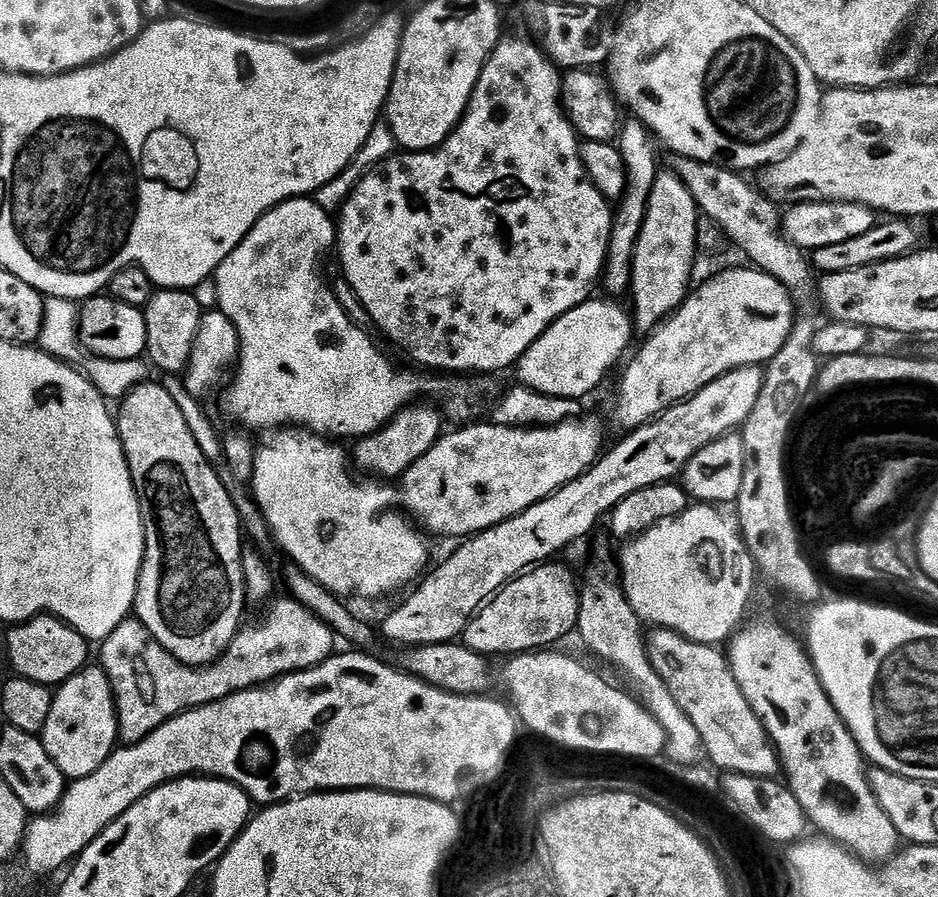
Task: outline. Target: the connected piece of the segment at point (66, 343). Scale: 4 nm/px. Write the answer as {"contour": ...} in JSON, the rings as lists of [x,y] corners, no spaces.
{"contour":[[[57,296],[47,297],[44,301],[44,321],[38,341],[39,347],[48,355],[56,360],[61,360],[63,364],[70,365],[74,371],[86,377],[109,402],[123,400],[139,384],[143,384],[149,379],[149,365],[143,359],[111,360],[86,350],[86,346],[80,340],[79,323],[80,314],[73,301],[63,300]]]}

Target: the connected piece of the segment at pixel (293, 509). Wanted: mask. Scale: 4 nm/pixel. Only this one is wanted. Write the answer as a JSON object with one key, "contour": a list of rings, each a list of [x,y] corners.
{"contour":[[[279,429],[265,436],[268,437],[265,438],[262,444],[260,442],[255,449],[255,464],[250,481],[250,490],[265,525],[268,524],[277,544],[284,550],[286,555],[290,556],[289,561],[293,565],[299,567],[303,573],[339,598],[348,598],[346,596],[378,598],[402,588],[412,581],[415,583],[425,573],[428,562],[428,546],[424,540],[426,539],[425,535],[403,513],[382,512],[379,492],[376,490],[365,490],[360,483],[350,478],[348,470],[348,464],[350,468],[350,458],[346,448],[344,450],[336,445],[339,443],[331,439],[308,433],[301,429]]]}

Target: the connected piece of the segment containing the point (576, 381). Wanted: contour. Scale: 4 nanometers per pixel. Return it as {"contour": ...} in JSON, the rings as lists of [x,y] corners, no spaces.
{"contour":[[[589,298],[574,310],[562,314],[526,350],[520,359],[519,383],[525,388],[551,396],[585,398],[604,380],[604,375],[620,360],[634,337],[629,309],[612,298]]]}

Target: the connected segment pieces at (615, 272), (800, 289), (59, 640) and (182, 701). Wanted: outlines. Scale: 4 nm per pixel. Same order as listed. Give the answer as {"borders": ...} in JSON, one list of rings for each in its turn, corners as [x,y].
{"borders":[[[[635,118],[623,121],[618,147],[621,157],[624,159],[625,178],[627,188],[614,208],[612,217],[612,233],[610,234],[610,246],[608,247],[608,263],[604,265],[602,273],[602,288],[609,297],[620,298],[620,295],[629,291],[632,283],[632,259],[638,242],[638,234],[642,230],[642,222],[646,218],[646,206],[650,198],[650,190],[656,181],[658,165],[656,154],[652,150],[654,137],[644,123]]],[[[675,154],[671,155],[670,158],[669,169],[682,178],[683,184],[690,190],[691,196],[695,198],[697,208],[700,209],[703,215],[712,218],[722,228],[731,245],[736,248],[739,247],[751,259],[749,261],[760,271],[770,273],[776,280],[783,282],[795,297],[796,295],[804,296],[809,290],[811,292],[812,288],[811,286],[809,288],[809,284],[812,270],[809,261],[801,249],[796,248],[783,237],[782,214],[780,209],[778,210],[779,205],[767,193],[750,186],[743,175],[720,165],[702,163],[696,159]]],[[[42,615],[36,616],[32,620],[23,620],[20,624],[11,625],[8,631],[8,660],[12,663],[12,672],[17,676],[25,676],[28,680],[33,680],[39,684],[49,686],[59,686],[65,684],[75,672],[81,672],[89,663],[88,648],[89,641],[84,639],[78,630],[74,630],[57,616]]],[[[285,598],[269,610],[268,617],[261,624],[252,624],[249,628],[248,625],[241,627],[228,649],[213,664],[207,664],[204,668],[191,668],[178,662],[152,637],[150,630],[146,630],[135,618],[122,621],[114,630],[114,634],[103,640],[99,645],[98,664],[108,676],[112,692],[116,696],[116,721],[120,724],[119,739],[125,745],[129,745],[137,744],[155,728],[162,726],[180,712],[188,712],[191,708],[221,700],[235,692],[244,692],[247,688],[267,686],[279,680],[281,676],[289,676],[291,672],[300,672],[303,668],[318,666],[333,655],[335,648],[332,647],[335,644],[338,644],[337,637],[333,635],[326,622],[317,618],[311,610],[298,601]]]]}

